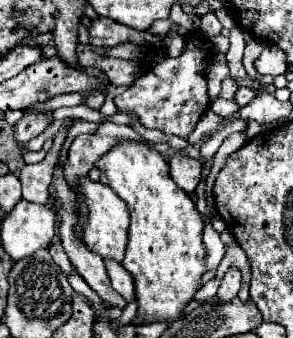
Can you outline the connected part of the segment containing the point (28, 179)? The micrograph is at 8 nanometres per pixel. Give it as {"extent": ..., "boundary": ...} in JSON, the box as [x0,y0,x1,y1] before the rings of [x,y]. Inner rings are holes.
{"extent":[20,129,66,203],"boundary":[[[60,129],[54,135],[54,145],[52,151],[46,153],[44,161],[36,165],[26,165],[20,173],[20,183],[22,183],[22,197],[30,203],[48,203],[48,185],[52,181],[52,167],[58,161],[58,153],[62,149],[62,143],[66,139],[66,129]]]}

